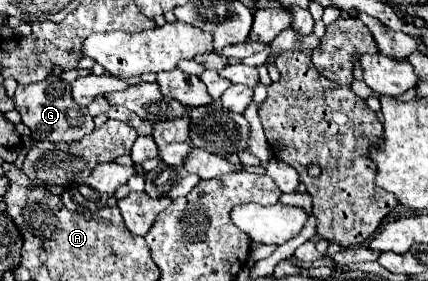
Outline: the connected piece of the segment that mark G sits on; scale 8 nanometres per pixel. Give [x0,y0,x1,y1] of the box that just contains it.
[16,73,94,143]

